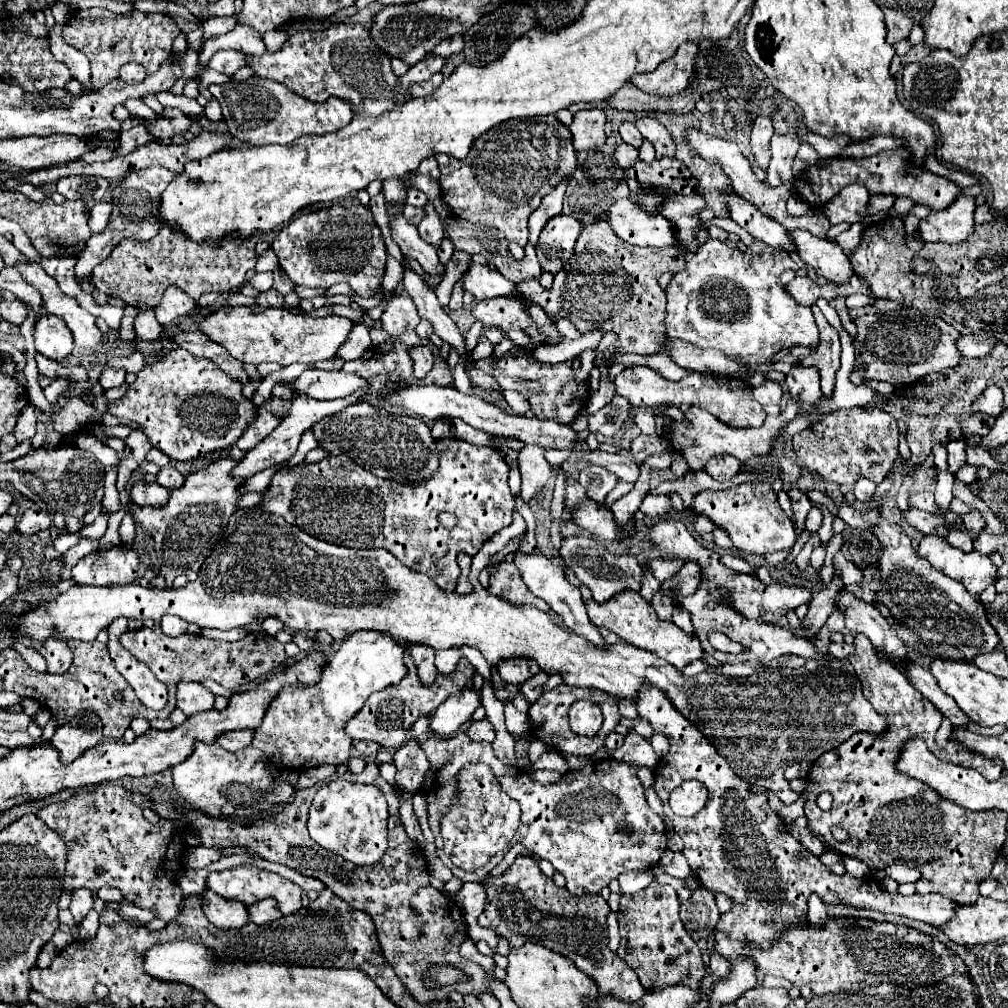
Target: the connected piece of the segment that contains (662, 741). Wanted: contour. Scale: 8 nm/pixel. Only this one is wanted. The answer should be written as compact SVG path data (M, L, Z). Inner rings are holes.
M653 733L653 737L651 737L651 747L655 749L657 757L663 757L663 755L669 751L669 741L667 741L661 733Z

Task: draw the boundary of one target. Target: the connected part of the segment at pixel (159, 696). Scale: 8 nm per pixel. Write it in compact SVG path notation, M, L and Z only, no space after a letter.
M109 649L117 671L129 681L137 697L149 709L163 709L167 705L167 689L157 677L137 659L127 655L127 649Z

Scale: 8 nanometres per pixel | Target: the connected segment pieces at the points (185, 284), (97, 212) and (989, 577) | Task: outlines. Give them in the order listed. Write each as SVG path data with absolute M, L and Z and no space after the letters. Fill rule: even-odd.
M163 227L149 241L121 241L121 245L117 245L113 253L97 265L91 281L101 293L119 297L133 307L137 307L143 297L143 309L155 309L169 285L177 285L193 299L211 291L239 291L245 283L247 271L255 269L257 239L259 237L253 237L253 241L245 241L245 245L229 241L229 245L223 245L221 249L209 249L209 245L193 245L187 237L173 237L173 233Z
M97 203L93 207L93 213L91 213L91 219L89 219L89 229L91 233L101 233L107 225L107 219L111 215L111 203Z
M933 535L923 537L917 553L935 569L953 579L959 579L969 591L973 591L975 597L981 595L983 589L997 579L997 567L993 565L989 555L983 555L979 551L963 553Z

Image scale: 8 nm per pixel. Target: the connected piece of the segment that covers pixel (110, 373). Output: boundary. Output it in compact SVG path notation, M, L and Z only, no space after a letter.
M105 369L99 377L99 383L105 391L111 389L111 387L123 385L123 381L125 381L125 371L123 369Z

